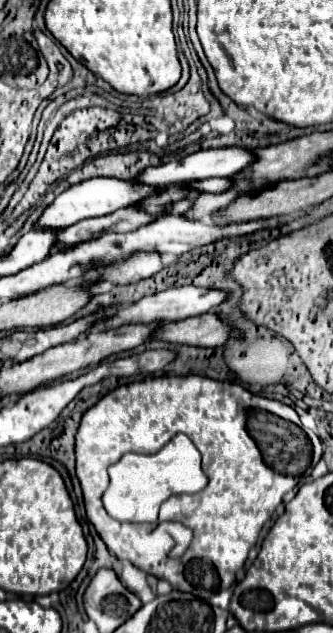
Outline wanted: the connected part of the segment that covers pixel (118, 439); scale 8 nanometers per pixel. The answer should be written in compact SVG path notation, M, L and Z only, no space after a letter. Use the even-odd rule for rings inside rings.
M162 375L120 385L114 391L106 393L94 407L84 413L76 433L76 475L82 485L86 515L106 547L116 553L118 559L130 561L146 573L152 571L154 577L166 579L168 583L172 583L174 589L188 591L200 599L210 599L214 593L234 585L234 575L244 565L250 547L260 535L260 529L270 519L274 509L282 503L282 497L300 483L310 463L312 443L302 431L300 417L294 409L280 401L252 395L232 381L214 381L200 375ZM178 433L188 435L196 449L202 453L202 469L208 477L206 489L202 489L202 493L170 497L160 507L157 524L114 521L102 505L102 493L108 485L106 469L126 453L156 453ZM162 521L178 521L194 533L190 549L186 549L186 553L178 559L170 559L170 551L175 544L171 536L168 533L155 532L155 528Z

